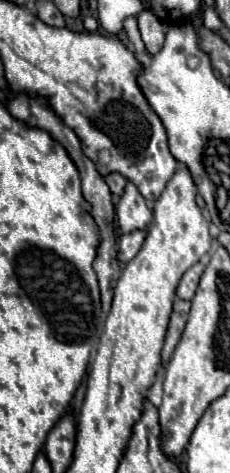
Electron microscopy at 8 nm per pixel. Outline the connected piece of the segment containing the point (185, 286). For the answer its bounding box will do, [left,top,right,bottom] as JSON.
[176,264,204,300]

